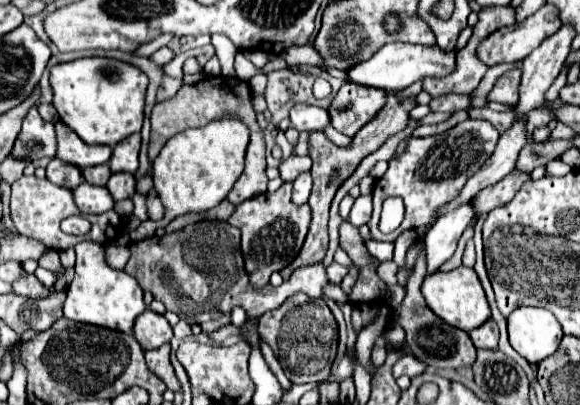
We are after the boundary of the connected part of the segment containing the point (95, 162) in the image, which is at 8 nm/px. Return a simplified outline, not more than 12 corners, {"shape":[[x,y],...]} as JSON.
{"shape":[[55,122],[57,158],[79,168],[107,164],[109,146],[89,146]]}

